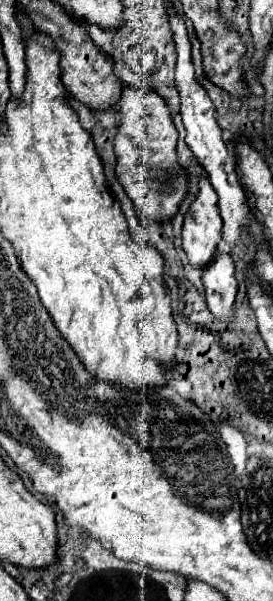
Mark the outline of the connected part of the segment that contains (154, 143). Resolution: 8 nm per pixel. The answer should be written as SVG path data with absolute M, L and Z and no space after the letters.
M122 84L122 98L118 100L120 124L114 138L114 152L118 156L116 176L126 194L134 200L138 216L146 220L162 222L178 212L178 206L186 192L186 172L176 160L178 132L172 124L166 102L154 94L154 90L140 90L130 84Z

